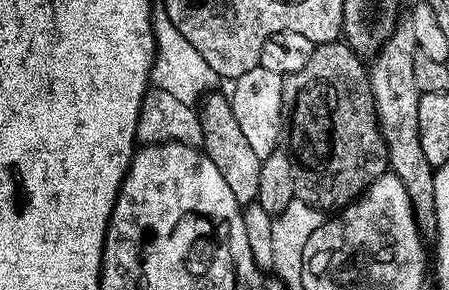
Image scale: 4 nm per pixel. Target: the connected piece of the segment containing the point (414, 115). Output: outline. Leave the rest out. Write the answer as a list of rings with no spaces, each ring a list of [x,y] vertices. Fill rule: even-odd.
[[[409,20],[402,21],[395,27],[389,43],[381,50],[383,55],[370,67],[371,92],[374,94],[379,128],[386,143],[388,163],[428,165],[428,159],[421,149],[420,130],[418,129],[418,105],[421,94],[414,81],[413,58],[417,55],[418,44],[414,37],[413,26]]]

